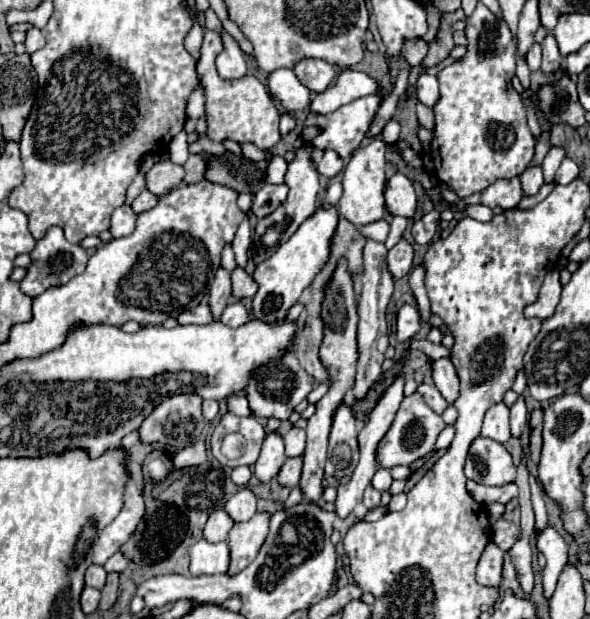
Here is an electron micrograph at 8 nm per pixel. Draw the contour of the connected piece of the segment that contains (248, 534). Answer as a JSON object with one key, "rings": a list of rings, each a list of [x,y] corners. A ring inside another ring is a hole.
{"rings":[[[257,513],[253,519],[233,525],[227,539],[229,549],[231,549],[229,575],[241,573],[257,557],[257,551],[267,539],[269,521],[271,521],[269,513]]]}

